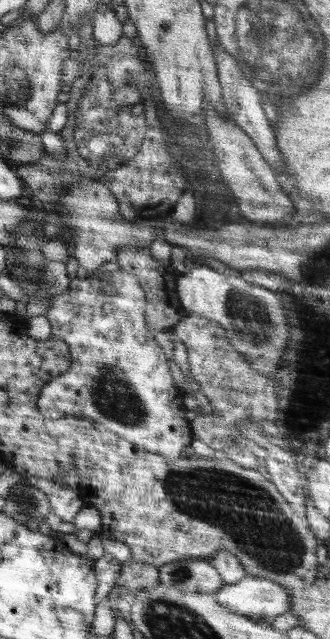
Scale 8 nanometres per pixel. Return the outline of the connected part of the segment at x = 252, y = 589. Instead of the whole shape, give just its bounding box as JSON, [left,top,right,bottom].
[213,574,291,621]

